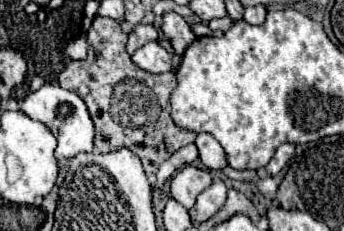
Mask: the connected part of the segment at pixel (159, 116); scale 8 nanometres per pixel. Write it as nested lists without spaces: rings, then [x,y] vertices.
[[[95,16],[93,26],[87,32],[87,40],[87,60],[75,60],[67,64],[67,68],[59,74],[61,88],[75,92],[85,102],[95,124],[97,150],[127,146],[139,154],[147,176],[157,174],[161,162],[165,162],[179,148],[193,144],[197,136],[179,130],[171,120],[169,94],[177,86],[175,74],[151,74],[139,70],[125,50],[125,32],[121,30],[119,22],[111,18]]]

